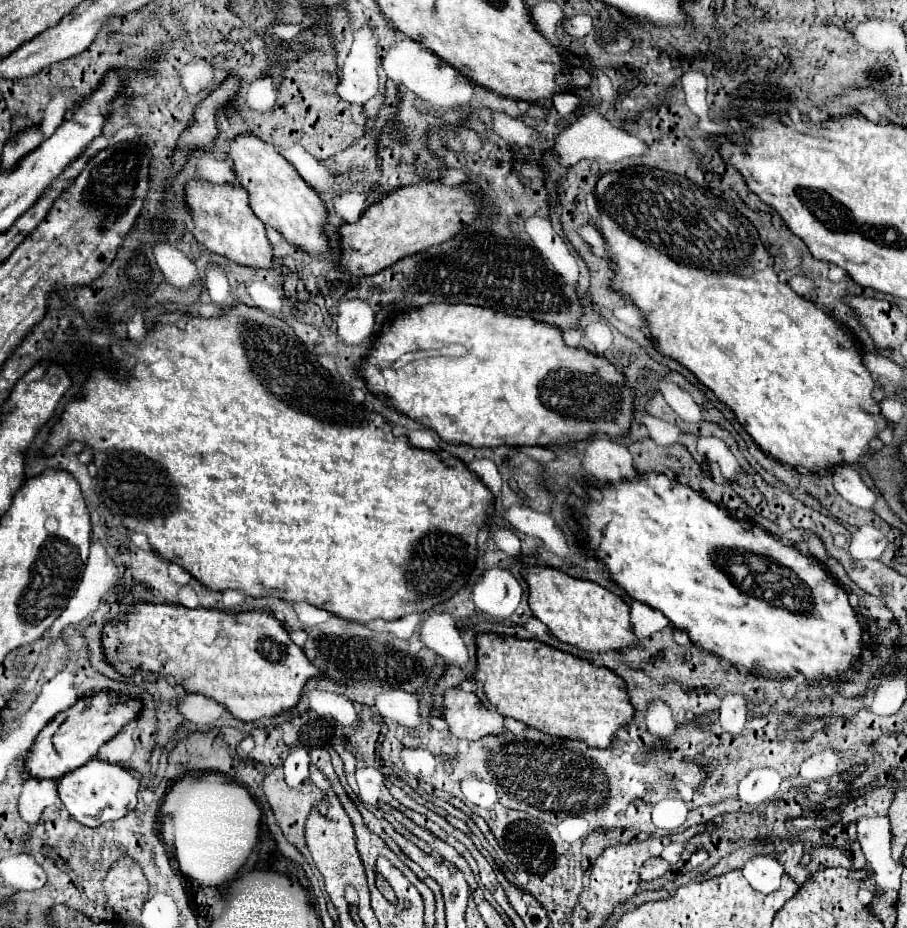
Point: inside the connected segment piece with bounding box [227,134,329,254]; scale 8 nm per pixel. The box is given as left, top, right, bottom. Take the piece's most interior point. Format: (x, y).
(277, 194)

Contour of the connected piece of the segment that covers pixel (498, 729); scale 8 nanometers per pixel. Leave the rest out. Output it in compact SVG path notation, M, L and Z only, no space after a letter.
M449 688L443 694L443 716L449 732L457 738L479 740L489 734L501 734L505 730L503 716L481 706L475 694L461 688Z

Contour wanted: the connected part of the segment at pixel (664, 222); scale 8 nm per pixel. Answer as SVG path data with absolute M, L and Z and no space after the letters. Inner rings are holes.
M633 166L619 172L603 174L595 184L595 198L599 206L599 218L601 218L599 230L613 258L611 288L619 292L625 300L631 300L631 304L641 310L657 352L673 358L675 362L685 366L689 372L693 372L697 380L703 386L707 386L719 402L723 402L727 408L733 410L737 422L745 428L745 432L757 442L757 446L767 456L789 466L801 464L803 468L813 472L813 470L829 470L831 466L837 466L841 462L859 462L869 452L869 442L881 430L889 428L889 424L883 422L879 414L879 404L871 398L871 392L875 390L875 382L869 370L861 364L861 352L857 348L857 342L851 336L847 336L841 330L841 326L831 316L821 312L813 302L797 296L789 288L789 284L779 282L773 270L773 256L767 252L767 248L759 240L757 228L737 208L733 208L723 198L717 198L707 188L697 186L695 182L691 182L689 178L681 174L673 174L659 168L649 168L649 166Z

